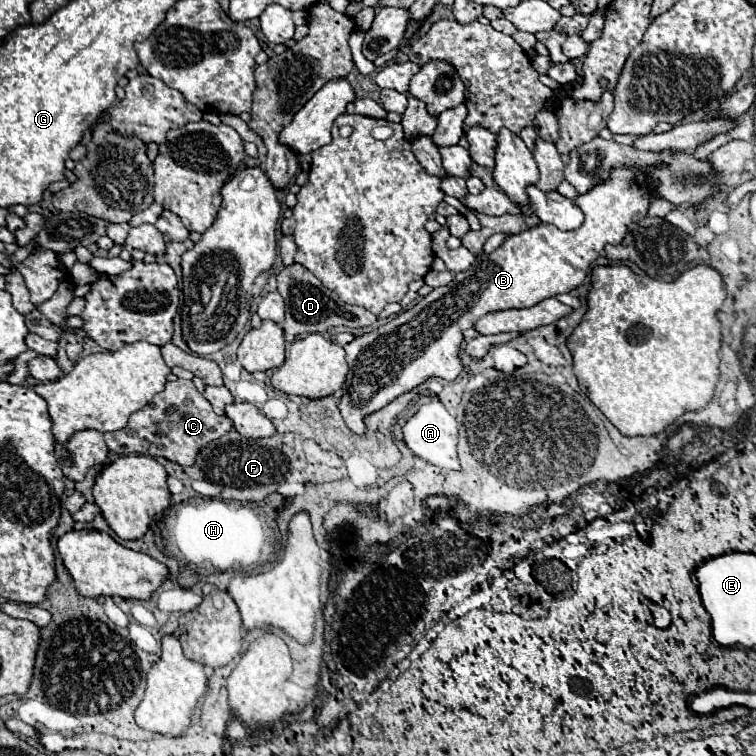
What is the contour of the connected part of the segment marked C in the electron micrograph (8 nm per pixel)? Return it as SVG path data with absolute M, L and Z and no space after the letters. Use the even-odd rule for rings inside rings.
M177 379L167 381L165 389L153 397L141 411L129 417L129 423L119 429L105 433L107 447L117 455L151 455L151 457L165 457L179 465L193 465L195 455L213 439L225 435L233 425L225 415L217 415L211 403L197 391L193 381Z

